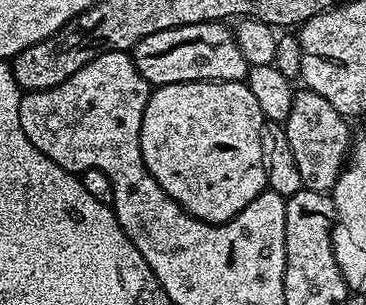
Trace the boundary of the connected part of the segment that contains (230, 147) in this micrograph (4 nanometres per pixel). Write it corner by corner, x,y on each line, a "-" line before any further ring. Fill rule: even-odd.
190,81
152,88
141,119
143,162
190,217
224,225
267,188
261,155
264,120
256,96
241,81

